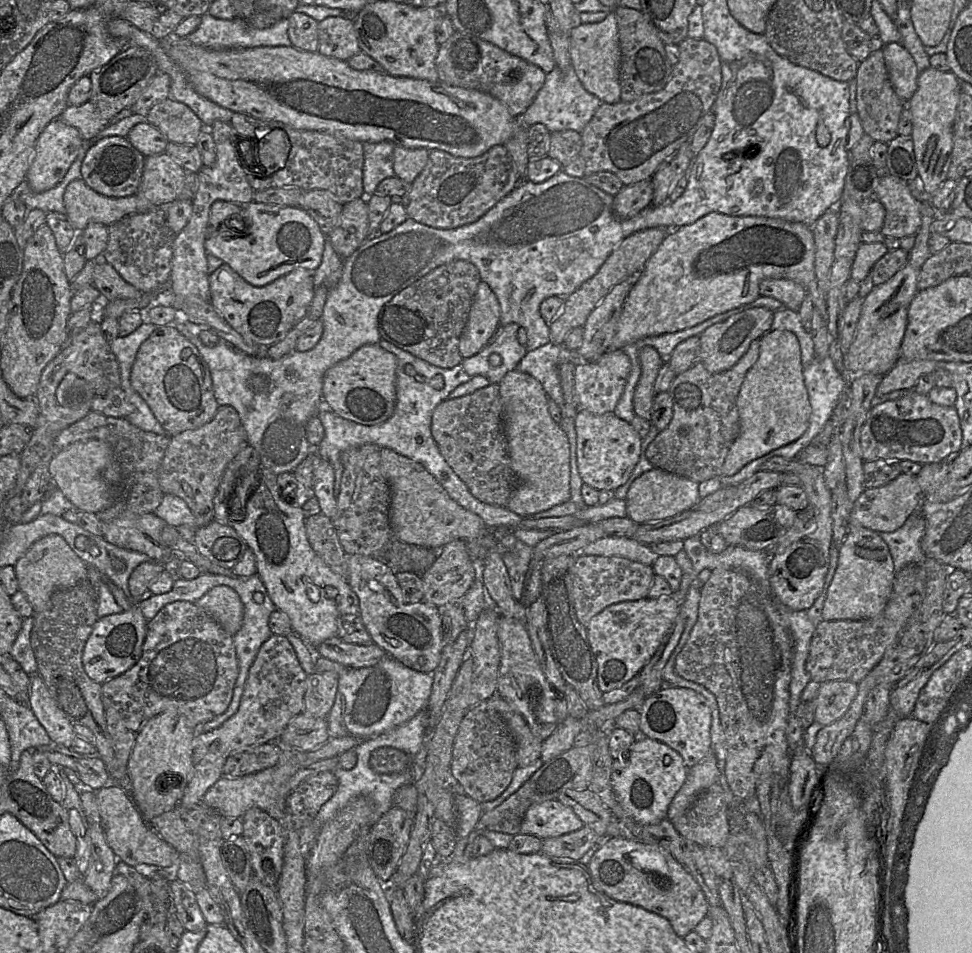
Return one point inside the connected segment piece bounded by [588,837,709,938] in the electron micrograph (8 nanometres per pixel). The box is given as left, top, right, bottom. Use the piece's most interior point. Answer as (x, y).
(643, 874)

